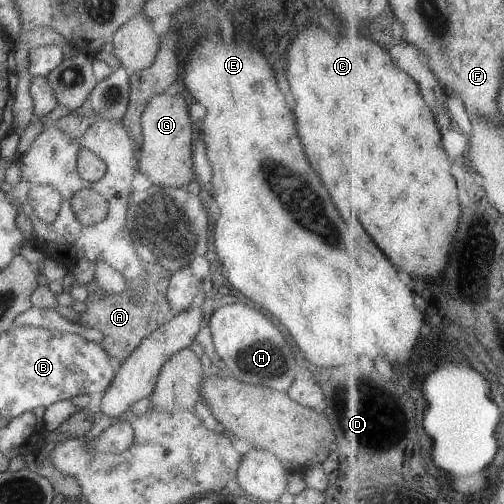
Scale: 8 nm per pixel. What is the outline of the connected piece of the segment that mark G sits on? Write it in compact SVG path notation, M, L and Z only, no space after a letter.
M179 93L173 96L157 94L153 96L141 115L142 143L138 154L138 170L151 181L161 187L185 186L195 176L191 162L191 121L188 105Z

